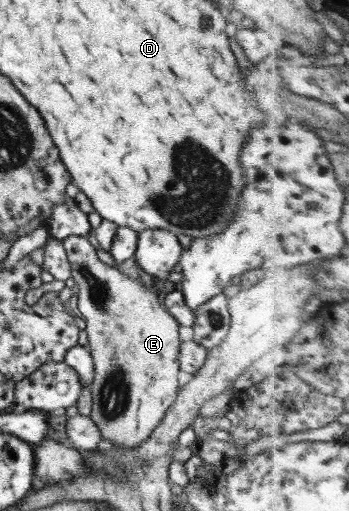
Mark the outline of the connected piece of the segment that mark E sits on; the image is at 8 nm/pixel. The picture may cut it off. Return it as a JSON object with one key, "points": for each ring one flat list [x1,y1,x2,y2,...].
{"points":[[69,235,61,242,72,269,71,279,74,279,74,309,85,322,84,330,92,359,93,373,89,389,93,405,88,417,97,425,101,439,119,448,133,448,157,428,177,395,177,373,180,370,177,361,180,342,177,335,180,325,165,311,154,287,147,289,138,278,129,278,117,268,101,263,85,236]]}

